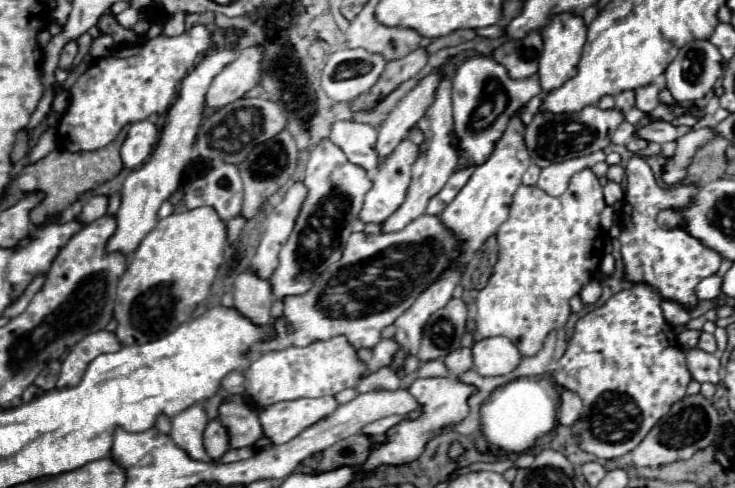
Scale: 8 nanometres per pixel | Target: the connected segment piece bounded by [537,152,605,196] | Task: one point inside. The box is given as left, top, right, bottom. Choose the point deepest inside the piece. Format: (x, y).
(554, 179)

